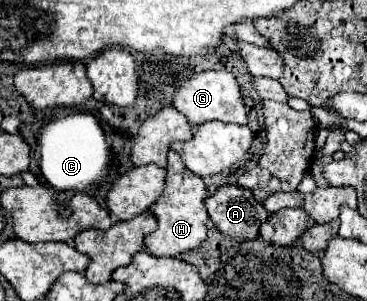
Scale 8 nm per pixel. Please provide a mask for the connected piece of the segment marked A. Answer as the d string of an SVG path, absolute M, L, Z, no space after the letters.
M221 186L205 204L217 230L237 242L255 240L261 222L269 216L263 204L253 198L253 192L241 186Z

